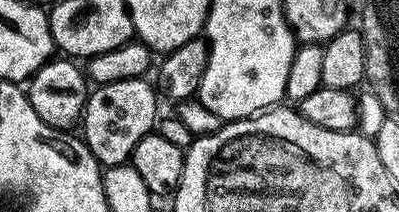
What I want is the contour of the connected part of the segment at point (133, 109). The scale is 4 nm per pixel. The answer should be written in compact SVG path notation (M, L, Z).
M149 78L125 79L124 81L112 81L95 86L89 92L86 100L86 110L82 112L80 120L80 135L86 140L88 149L97 157L99 164L103 168L115 167L127 162L133 156L136 145L144 141L144 137L155 130L160 119L158 113L159 92L153 82L149 83Z

